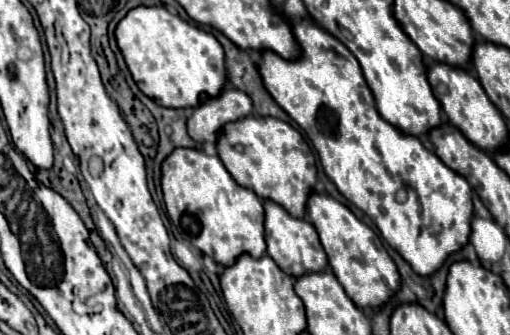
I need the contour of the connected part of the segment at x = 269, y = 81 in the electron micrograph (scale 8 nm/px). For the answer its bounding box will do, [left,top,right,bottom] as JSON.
[259,17,473,275]

